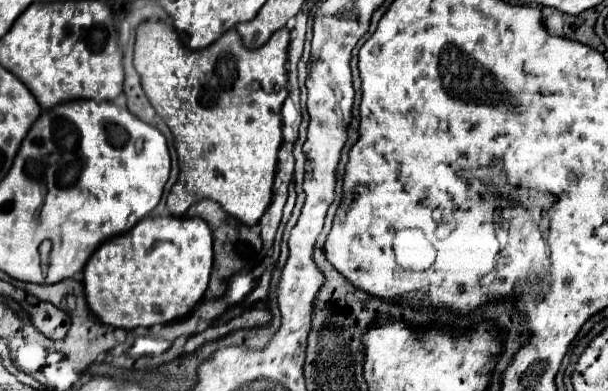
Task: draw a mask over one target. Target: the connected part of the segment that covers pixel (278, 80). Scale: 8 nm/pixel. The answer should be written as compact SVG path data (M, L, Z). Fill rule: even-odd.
M145 21L137 27L135 41L135 69L149 103L157 115L167 123L175 137L179 155L179 179L167 197L171 215L181 217L187 209L201 201L217 201L229 215L241 219L245 225L257 225L267 211L273 197L273 177L277 169L277 151L281 145L281 107L287 99L287 45L289 29L279 29L259 49L247 49L235 29L227 31L213 45L201 51L189 51L177 37L173 25L165 21ZM257 83L257 89L251 85Z

